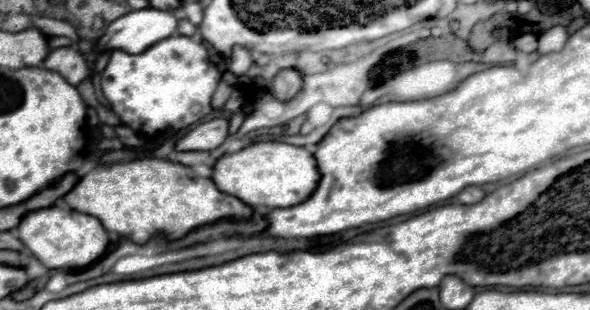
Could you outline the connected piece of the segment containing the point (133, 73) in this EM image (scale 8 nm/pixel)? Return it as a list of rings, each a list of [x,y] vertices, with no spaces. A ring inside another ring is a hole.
[[[172,35],[138,55],[114,49],[100,77],[104,97],[110,101],[112,111],[122,123],[146,137],[154,137],[168,127],[184,129],[204,119],[222,73],[206,57],[202,43],[196,43],[186,35]]]

